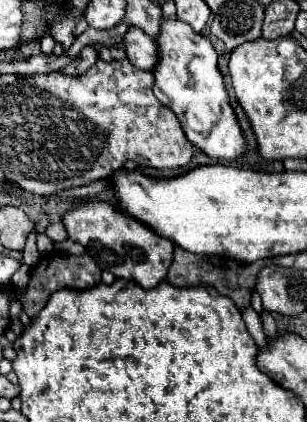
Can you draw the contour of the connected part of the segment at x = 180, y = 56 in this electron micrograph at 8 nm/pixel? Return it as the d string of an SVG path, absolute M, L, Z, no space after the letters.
M163 19L157 45L161 59L153 71L155 97L177 113L187 139L203 153L213 159L241 159L247 151L245 135L231 105L211 41L193 33L183 21Z

